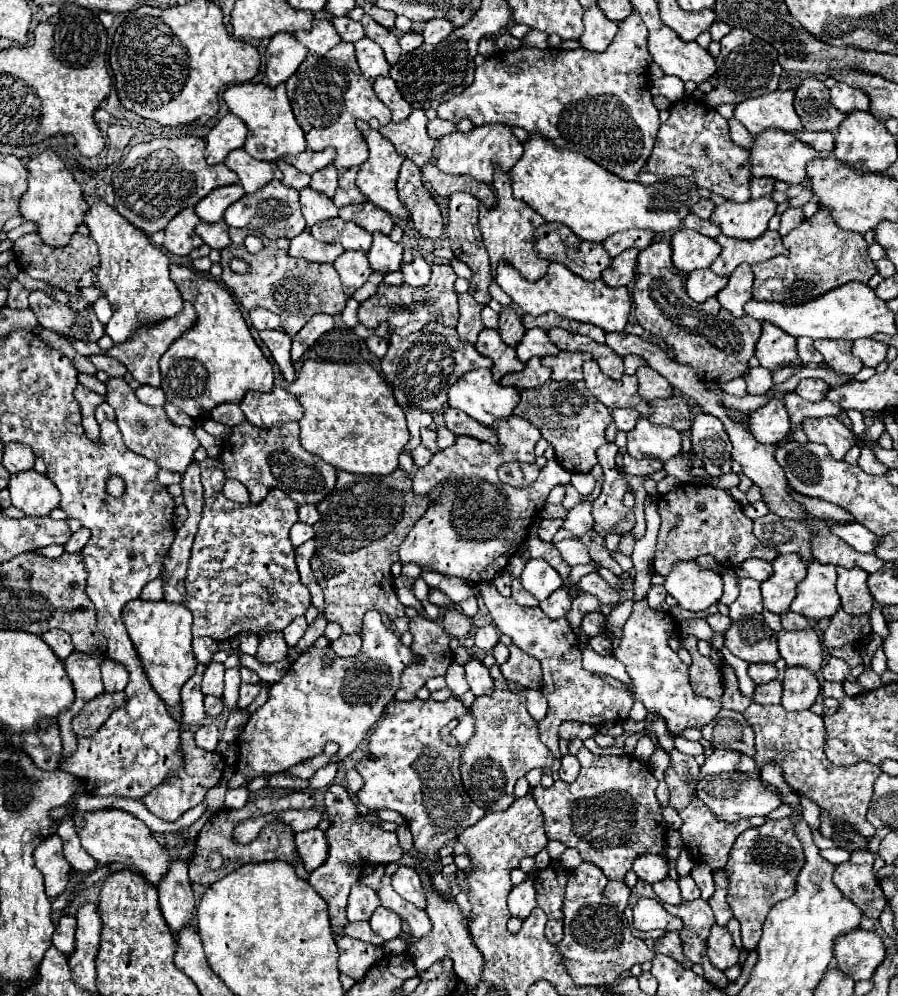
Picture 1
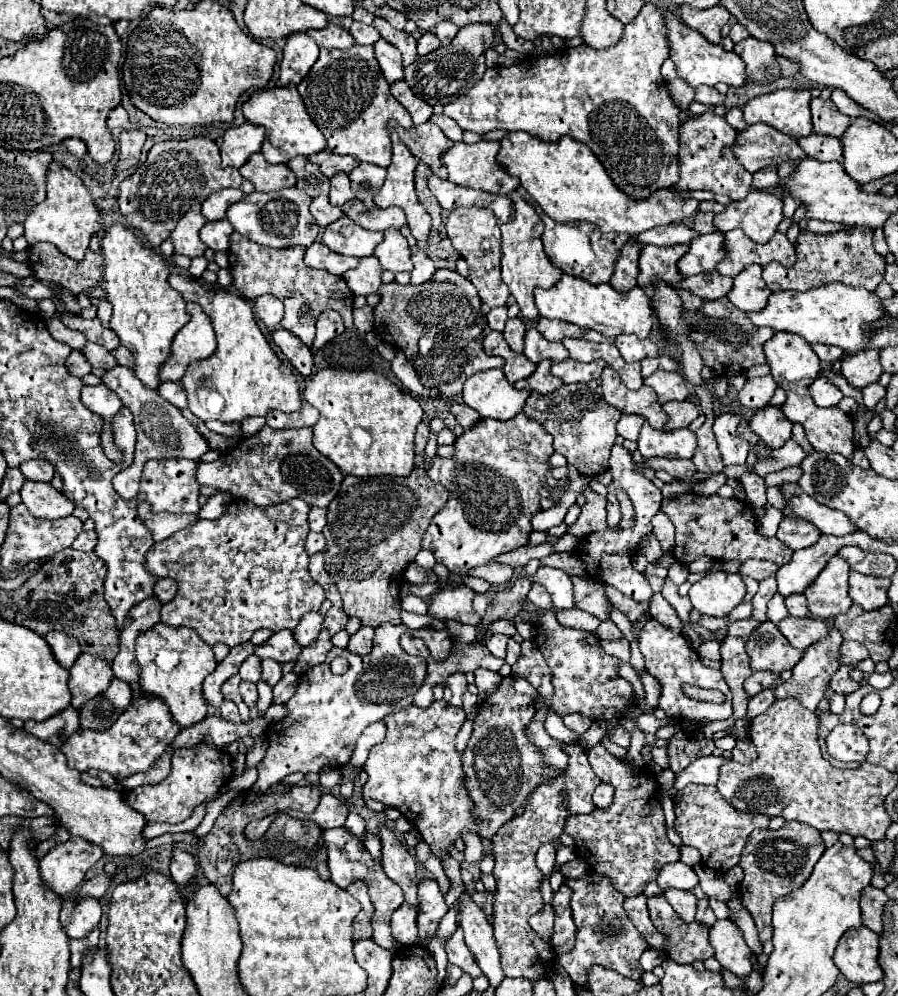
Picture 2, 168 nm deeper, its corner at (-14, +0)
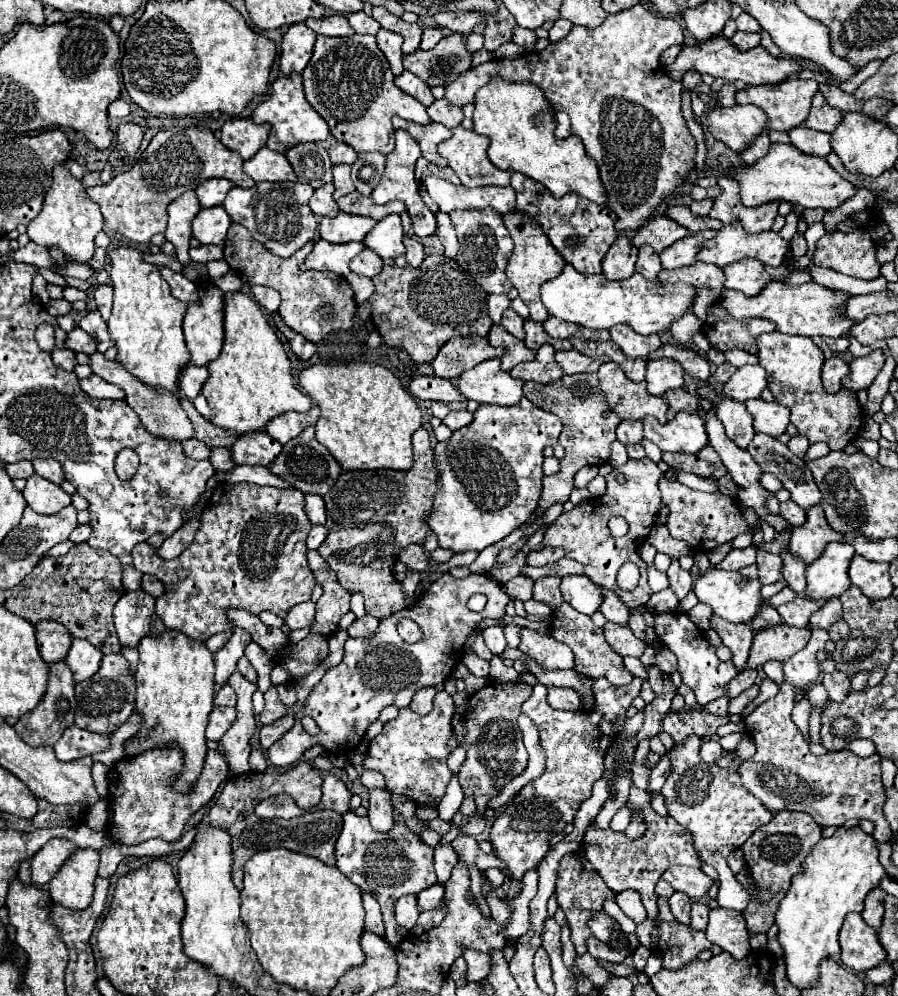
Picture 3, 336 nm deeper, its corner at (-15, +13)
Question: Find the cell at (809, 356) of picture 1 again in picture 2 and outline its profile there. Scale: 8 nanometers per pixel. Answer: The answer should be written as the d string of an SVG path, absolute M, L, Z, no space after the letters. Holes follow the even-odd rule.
M812 345L812 349L820 357L822 363L834 363L834 361L838 361L844 355L842 349L832 347L832 345Z

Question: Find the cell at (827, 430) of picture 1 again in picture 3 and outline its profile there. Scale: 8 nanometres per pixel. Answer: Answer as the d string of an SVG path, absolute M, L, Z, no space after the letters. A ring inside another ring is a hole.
M769 332L761 334L757 340L757 358L759 364L767 370L769 390L775 396L775 402L789 406L791 410L791 424L799 430L801 436L807 436L809 442L825 442L831 450L843 450L849 442L857 438L857 432L861 428L861 406L857 408L857 394L851 390L839 390L837 394L827 394L821 384L821 366L825 362L823 352L817 348L817 344L807 336L785 336L781 332Z

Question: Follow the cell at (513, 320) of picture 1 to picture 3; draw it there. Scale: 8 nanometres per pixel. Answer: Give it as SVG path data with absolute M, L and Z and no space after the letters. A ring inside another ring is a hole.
M507 308L503 312L503 318L499 322L509 334L513 334L517 340L523 340L525 338L525 332L523 332L523 318L513 310L513 308Z

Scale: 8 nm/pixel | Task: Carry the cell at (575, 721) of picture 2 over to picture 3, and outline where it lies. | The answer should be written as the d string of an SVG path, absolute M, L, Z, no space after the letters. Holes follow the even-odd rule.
M549 686L547 688L547 702L549 702L549 706L553 706L557 710L579 710L581 708L581 698L571 688Z

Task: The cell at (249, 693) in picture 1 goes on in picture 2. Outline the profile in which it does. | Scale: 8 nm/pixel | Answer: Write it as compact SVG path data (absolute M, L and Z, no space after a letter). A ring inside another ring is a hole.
M242 681L240 683L240 695L244 699L244 703L248 707L256 707L256 701L258 701L258 691L256 691L256 683L246 683Z

